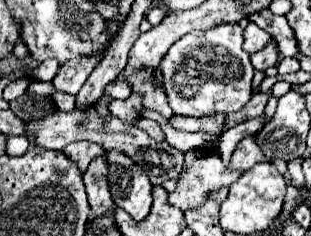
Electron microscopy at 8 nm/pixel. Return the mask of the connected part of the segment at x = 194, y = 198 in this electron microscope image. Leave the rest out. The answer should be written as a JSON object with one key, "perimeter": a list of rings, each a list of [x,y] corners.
{"perimeter":[[[200,149],[200,157],[192,165],[182,165],[182,171],[176,179],[176,189],[168,193],[168,203],[182,211],[200,207],[206,201],[206,193],[218,187],[229,187],[243,171],[224,167],[220,155],[212,153],[214,149]]]}

